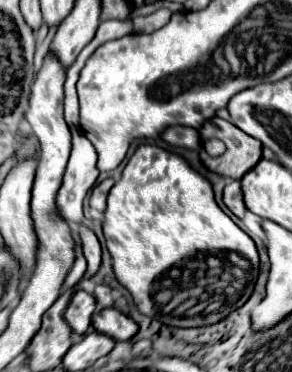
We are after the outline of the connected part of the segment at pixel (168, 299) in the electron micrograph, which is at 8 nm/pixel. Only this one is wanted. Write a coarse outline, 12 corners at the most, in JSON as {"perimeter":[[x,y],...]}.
{"perimeter":[[140,144],[104,236],[138,310],[220,322],[254,240],[186,158]]}

